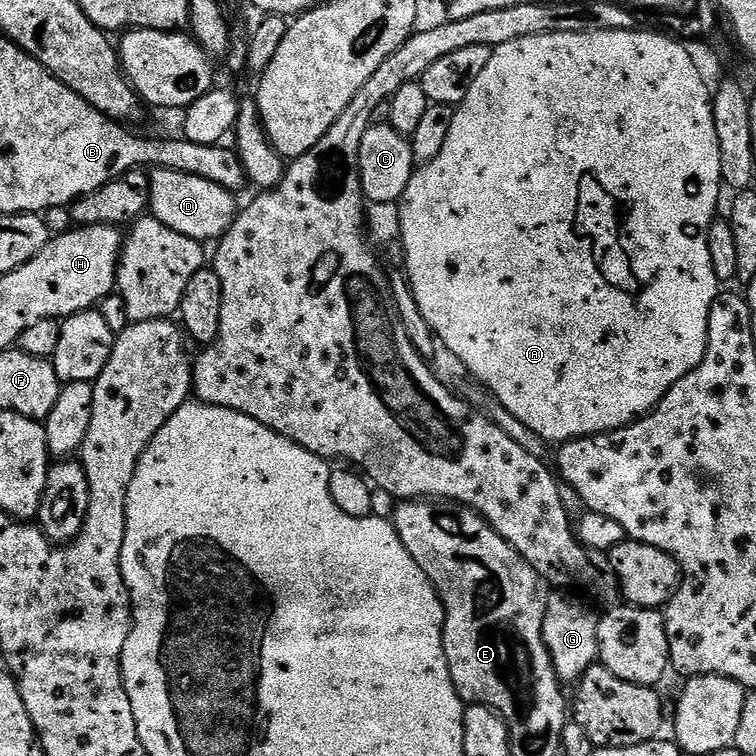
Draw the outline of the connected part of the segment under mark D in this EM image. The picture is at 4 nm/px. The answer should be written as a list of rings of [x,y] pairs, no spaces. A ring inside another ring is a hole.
[[[152,168],[148,177],[150,182],[150,212],[159,222],[165,223],[170,230],[176,230],[187,238],[201,242],[219,241],[236,220],[238,211],[237,197],[206,178],[186,174],[169,168]]]

